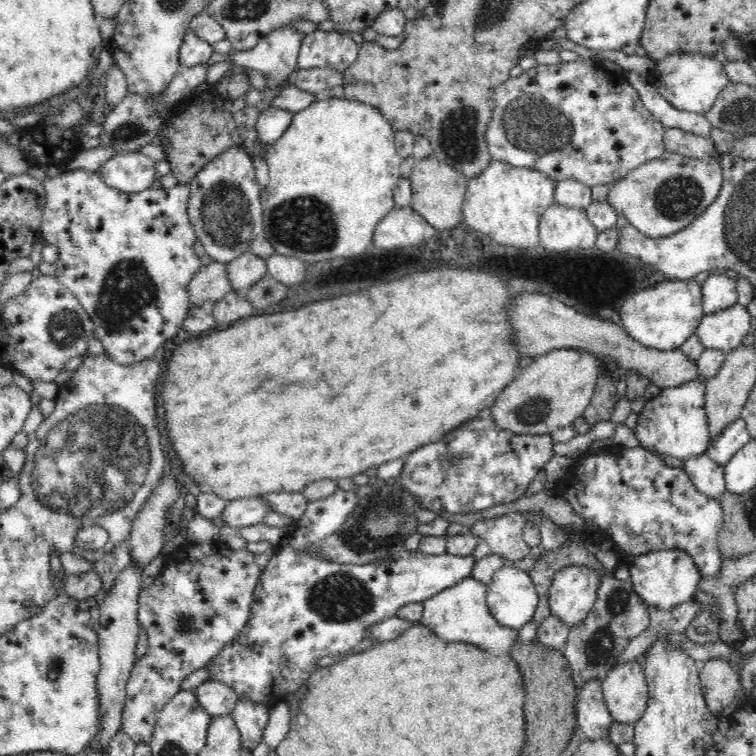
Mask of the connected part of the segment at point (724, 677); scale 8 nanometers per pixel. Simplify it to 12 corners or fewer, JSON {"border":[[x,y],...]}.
{"border":[[707,660],[699,677],[710,712],[736,699],[741,679],[727,660]]}

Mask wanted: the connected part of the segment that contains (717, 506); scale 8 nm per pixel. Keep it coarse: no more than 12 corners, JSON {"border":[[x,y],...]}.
{"border":[[639,446],[587,452],[554,491],[635,556],[714,578],[719,499]]}

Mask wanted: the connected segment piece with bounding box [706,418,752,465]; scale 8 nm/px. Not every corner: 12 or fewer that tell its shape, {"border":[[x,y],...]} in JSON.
{"border":[[740,418],[711,440],[706,453],[725,465],[751,440]]}

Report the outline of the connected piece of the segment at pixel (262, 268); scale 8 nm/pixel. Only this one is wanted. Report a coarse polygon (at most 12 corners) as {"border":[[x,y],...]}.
{"border":[[248,250],[229,262],[232,290],[245,296],[267,275],[266,259]]}

